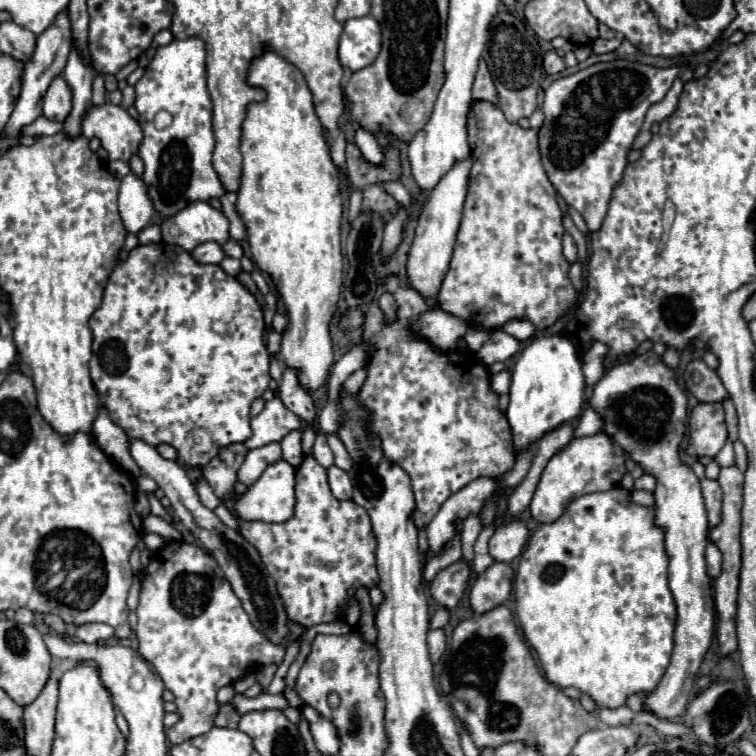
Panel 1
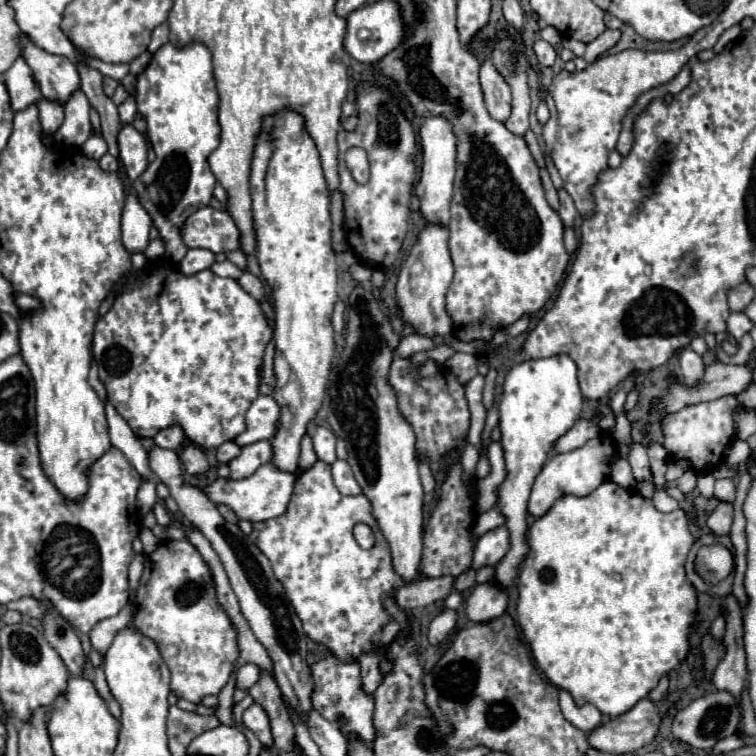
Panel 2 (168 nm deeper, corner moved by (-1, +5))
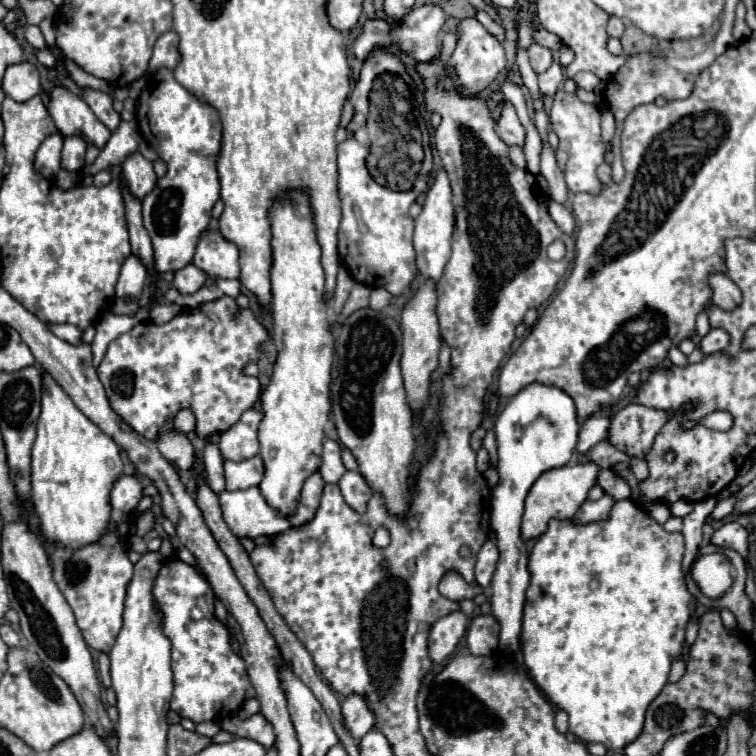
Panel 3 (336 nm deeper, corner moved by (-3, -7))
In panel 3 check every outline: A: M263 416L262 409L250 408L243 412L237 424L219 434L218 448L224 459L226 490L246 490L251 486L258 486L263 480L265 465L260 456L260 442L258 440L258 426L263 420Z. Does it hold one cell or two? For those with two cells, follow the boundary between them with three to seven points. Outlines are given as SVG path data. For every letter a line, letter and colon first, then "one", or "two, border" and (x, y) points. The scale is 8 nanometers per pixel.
A: two, border (259, 455), (253, 455), (239, 461), (231, 459), (224, 461)

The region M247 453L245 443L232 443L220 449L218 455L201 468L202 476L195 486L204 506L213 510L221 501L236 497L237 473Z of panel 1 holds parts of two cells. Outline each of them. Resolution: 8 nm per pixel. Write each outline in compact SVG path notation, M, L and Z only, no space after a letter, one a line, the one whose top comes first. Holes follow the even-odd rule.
M232 443L220 449L218 455L201 468L202 476L221 501L236 497L237 473L247 453L245 443Z
M203 476L196 481L195 486L200 502L203 503L204 506L208 507L208 509L213 510L221 503L221 499L216 497L210 485L208 485L208 481L206 481Z

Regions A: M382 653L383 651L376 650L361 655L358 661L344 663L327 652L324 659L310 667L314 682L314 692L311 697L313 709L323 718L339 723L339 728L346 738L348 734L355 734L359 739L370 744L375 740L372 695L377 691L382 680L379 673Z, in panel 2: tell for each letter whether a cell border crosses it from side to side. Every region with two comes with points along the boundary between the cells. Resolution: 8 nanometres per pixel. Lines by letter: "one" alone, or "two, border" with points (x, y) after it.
A: two, border (358, 661), (360, 687), (371, 695)

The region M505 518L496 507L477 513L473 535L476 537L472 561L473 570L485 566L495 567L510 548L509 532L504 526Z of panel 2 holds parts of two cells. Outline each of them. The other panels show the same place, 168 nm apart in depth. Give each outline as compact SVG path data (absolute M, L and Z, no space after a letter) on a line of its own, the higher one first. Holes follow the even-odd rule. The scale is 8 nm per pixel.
M496 507L487 510L487 512L477 513L475 527L473 527L473 535L478 539L485 532L493 530L505 523L504 516L501 515Z
M504 525L485 532L475 541L473 570L478 571L485 566L497 566L509 548L509 532Z

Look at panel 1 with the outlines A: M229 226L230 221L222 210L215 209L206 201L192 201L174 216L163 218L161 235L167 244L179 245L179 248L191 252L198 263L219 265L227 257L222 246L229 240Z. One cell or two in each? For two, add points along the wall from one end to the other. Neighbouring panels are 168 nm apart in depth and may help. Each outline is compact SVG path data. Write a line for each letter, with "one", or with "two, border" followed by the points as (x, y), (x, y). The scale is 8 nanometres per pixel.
A: two, border (222, 245), (215, 240), (207, 240), (198, 244), (191, 252)

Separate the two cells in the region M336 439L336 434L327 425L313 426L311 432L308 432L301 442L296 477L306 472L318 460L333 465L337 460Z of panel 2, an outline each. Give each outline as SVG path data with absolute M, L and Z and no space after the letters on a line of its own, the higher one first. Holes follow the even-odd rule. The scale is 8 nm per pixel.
M325 424L311 428L311 439L318 460L333 465L337 460L336 455L336 434Z
M308 432L301 442L300 458L296 477L299 477L300 473L306 472L306 470L311 468L312 465L315 465L316 461L318 461L317 453L315 453L310 432Z

